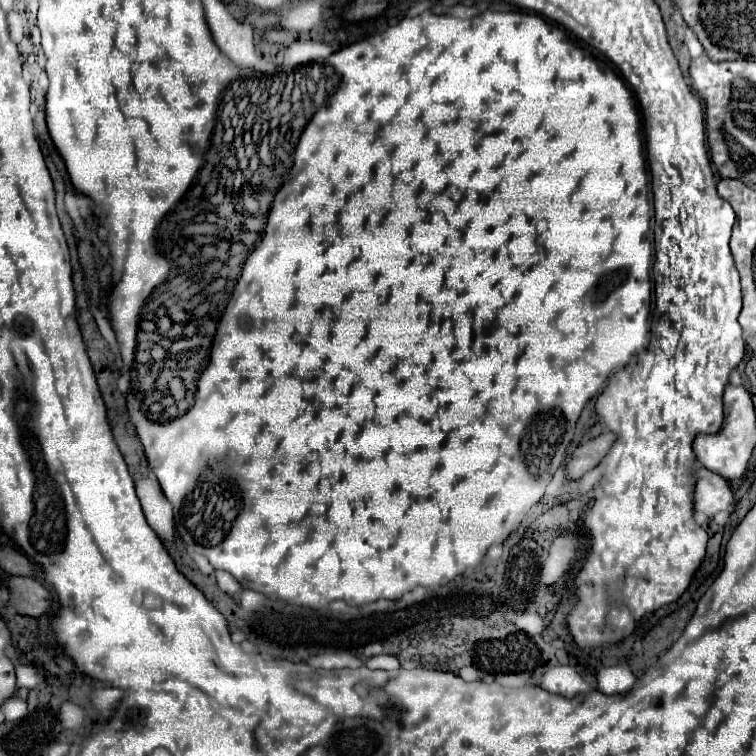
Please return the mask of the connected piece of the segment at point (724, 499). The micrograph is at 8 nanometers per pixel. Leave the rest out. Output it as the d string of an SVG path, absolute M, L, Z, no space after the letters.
M698 466L696 470L696 490L694 490L694 508L708 518L714 518L718 512L734 512L736 500L730 490L730 484L706 468Z

